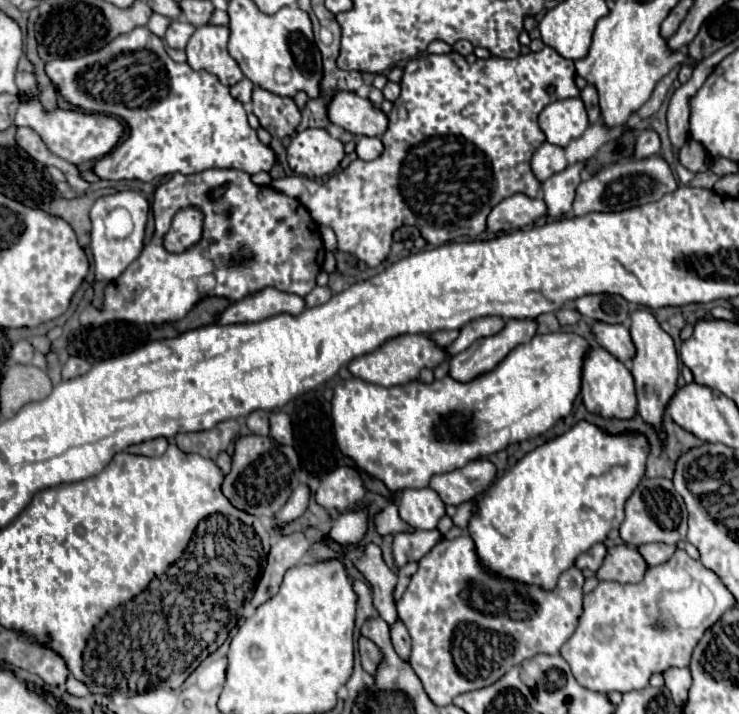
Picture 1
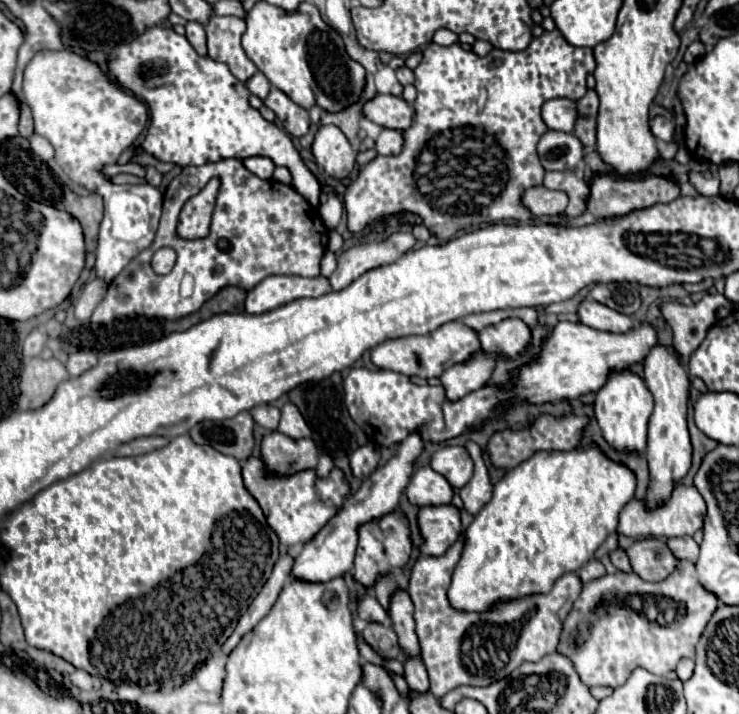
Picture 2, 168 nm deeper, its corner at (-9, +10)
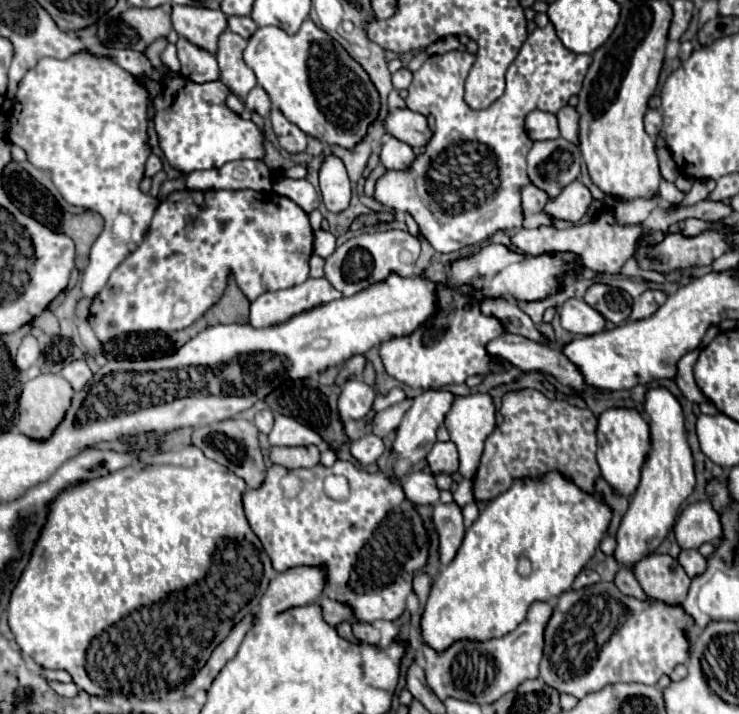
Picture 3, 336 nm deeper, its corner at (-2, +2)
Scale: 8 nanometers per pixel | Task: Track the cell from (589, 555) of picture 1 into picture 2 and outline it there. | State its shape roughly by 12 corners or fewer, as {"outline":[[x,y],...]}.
{"outline":[[611,551],[611,561],[619,571],[631,573],[631,563],[625,551]]}

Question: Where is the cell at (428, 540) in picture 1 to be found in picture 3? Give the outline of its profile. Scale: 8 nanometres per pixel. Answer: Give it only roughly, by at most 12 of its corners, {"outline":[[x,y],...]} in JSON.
{"outline":[[456,503],[432,511],[440,565],[448,565],[464,537]]}

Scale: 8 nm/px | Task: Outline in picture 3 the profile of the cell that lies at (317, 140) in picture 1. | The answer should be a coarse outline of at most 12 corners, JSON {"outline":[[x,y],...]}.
{"outline":[[326,155],[320,191],[332,213],[348,207],[352,187],[340,157]]}

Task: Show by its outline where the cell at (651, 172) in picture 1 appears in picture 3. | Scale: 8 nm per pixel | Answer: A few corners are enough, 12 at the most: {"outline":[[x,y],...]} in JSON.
{"outline":[[604,207],[584,225],[522,229],[522,253],[572,251],[582,267],[620,273],[642,225]]}

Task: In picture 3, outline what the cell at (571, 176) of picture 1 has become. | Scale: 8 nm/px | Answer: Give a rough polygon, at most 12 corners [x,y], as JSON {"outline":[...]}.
{"outline":[[526,185],[522,193],[524,211],[542,211],[548,193],[536,185]]}

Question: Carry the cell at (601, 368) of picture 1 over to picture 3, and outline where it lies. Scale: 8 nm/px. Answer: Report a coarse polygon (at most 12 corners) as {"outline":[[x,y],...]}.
{"outline":[[634,407],[598,415],[598,465],[620,495],[632,495],[650,449]]}

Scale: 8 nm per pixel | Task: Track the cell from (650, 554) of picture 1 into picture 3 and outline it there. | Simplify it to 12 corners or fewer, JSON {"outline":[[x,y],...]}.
{"outline":[[682,549],[678,563],[688,577],[704,571],[706,559],[696,549]]}

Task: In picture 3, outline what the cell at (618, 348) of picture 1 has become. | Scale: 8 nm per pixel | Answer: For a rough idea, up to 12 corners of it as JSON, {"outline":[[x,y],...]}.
{"outline":[[584,299],[560,309],[562,327],[578,335],[606,329],[604,317]]}

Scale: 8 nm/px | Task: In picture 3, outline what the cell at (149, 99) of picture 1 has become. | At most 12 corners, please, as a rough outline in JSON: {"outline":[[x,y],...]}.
{"outline":[[166,71],[154,129],[170,167],[262,159],[220,81]]}

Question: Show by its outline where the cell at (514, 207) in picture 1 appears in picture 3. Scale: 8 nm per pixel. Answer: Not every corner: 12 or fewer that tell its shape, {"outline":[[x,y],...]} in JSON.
{"outline":[[576,179],[544,213],[552,219],[580,221],[592,201]]}

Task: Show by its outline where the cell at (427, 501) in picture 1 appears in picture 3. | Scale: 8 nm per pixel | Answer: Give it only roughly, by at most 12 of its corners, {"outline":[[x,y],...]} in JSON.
{"outline":[[414,471],[402,483],[414,505],[436,505],[440,489],[430,473]]}

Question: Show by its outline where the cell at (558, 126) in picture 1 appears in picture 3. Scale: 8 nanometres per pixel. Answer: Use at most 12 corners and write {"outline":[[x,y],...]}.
{"outline":[[548,111],[526,117],[532,141],[558,139],[558,119]]}

